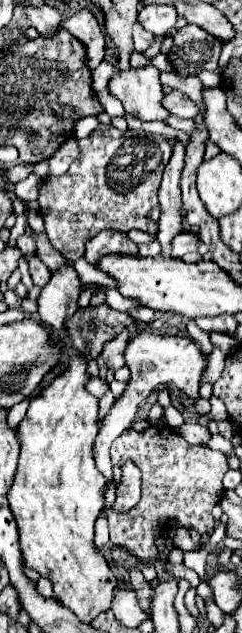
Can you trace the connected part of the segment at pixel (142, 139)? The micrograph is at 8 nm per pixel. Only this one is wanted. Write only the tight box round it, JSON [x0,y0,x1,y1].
[39,124,171,262]

